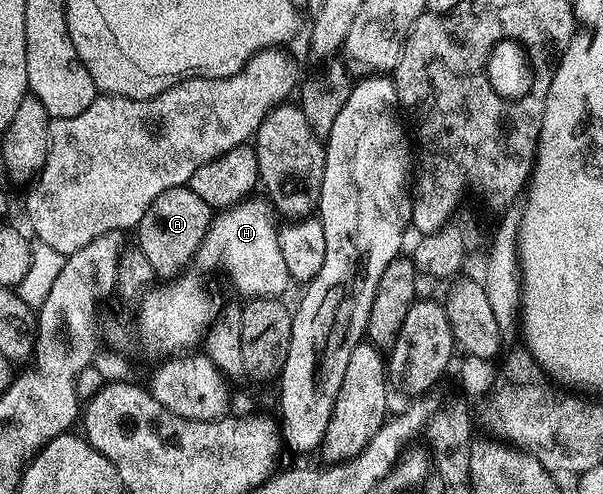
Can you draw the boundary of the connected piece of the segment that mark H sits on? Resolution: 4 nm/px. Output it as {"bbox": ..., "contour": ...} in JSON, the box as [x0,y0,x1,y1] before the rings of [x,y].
{"bbox":[194,199,290,298],"contour":[[[245,199],[236,205],[217,212],[199,248],[194,265],[202,272],[220,268],[228,276],[228,281],[241,293],[241,298],[279,298],[290,286],[286,263],[282,260],[280,229],[277,214],[267,200]]]}

